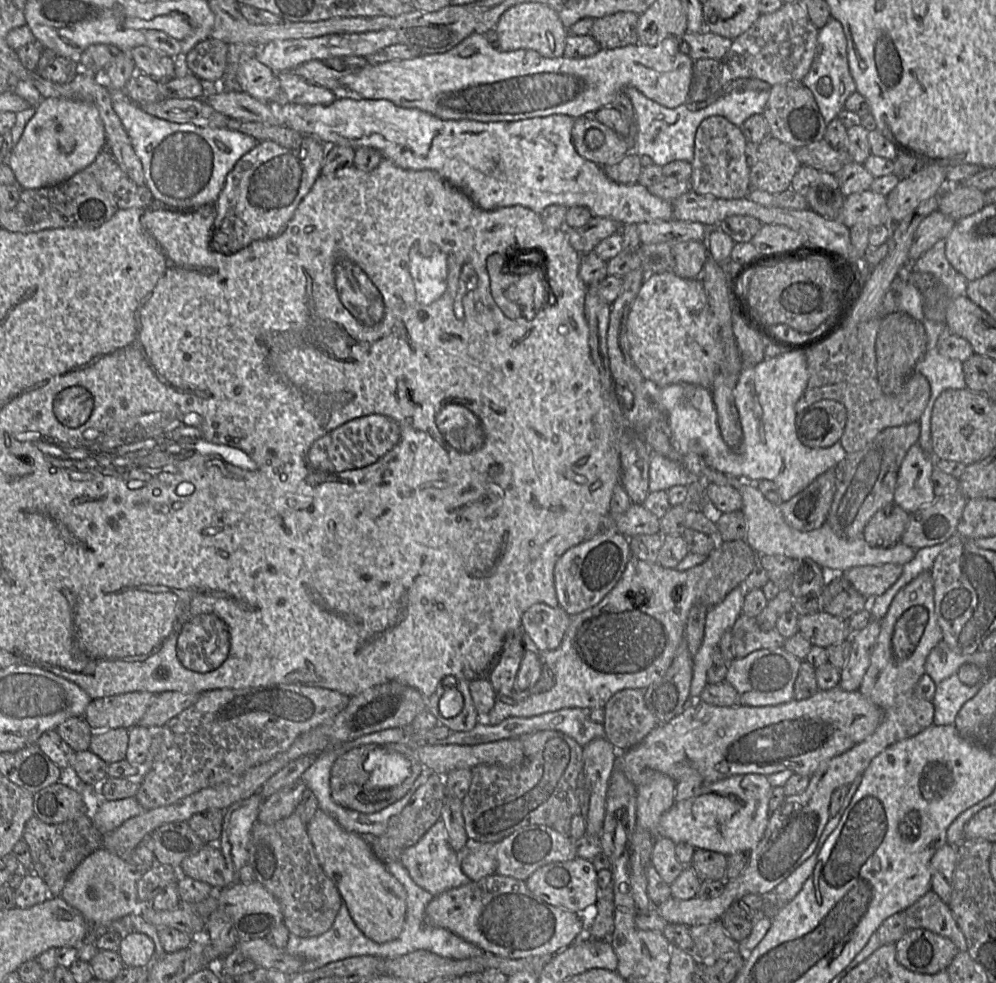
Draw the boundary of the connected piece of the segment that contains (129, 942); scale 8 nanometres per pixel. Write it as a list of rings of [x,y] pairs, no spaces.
[[[129,932],[124,935],[118,953],[124,967],[149,967],[155,959],[155,945],[146,934]]]

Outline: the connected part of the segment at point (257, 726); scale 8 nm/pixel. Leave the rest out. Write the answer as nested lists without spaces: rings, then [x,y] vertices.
[[[300,684],[221,688],[203,692],[192,706],[159,729],[162,746],[151,767],[143,770],[135,798],[149,811],[173,804],[201,789],[236,781],[251,767],[269,761],[287,750],[302,733],[331,722],[348,705],[349,699],[337,691]]]

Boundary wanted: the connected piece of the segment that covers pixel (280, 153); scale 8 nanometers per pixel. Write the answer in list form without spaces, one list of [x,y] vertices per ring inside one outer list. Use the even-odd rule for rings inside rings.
[[[304,136],[301,144],[297,148],[285,148],[274,141],[265,140],[265,141],[258,141],[257,145],[244,154],[234,165],[232,170],[227,174],[225,178],[224,186],[215,202],[216,207],[216,218],[213,224],[213,234],[212,234],[212,241],[211,246],[215,249],[221,248],[221,246],[226,243],[228,244],[229,251],[235,252],[238,251],[250,243],[256,240],[263,240],[277,236],[280,234],[283,229],[286,227],[288,222],[291,220],[297,206],[301,202],[301,200],[306,196],[306,194],[310,191],[313,184],[317,180],[318,176],[321,175],[322,166],[324,163],[325,154],[327,151],[327,146],[319,141],[317,138],[312,136]]]

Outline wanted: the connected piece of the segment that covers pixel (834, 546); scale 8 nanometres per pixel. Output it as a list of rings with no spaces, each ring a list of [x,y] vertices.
[[[710,467],[704,468],[703,477],[699,478],[703,478],[706,483],[732,486],[739,491],[743,502],[741,511],[747,523],[745,541],[758,555],[783,555],[791,559],[809,558],[821,567],[841,572],[857,566],[878,566],[887,563],[903,566],[915,556],[916,550],[902,542],[888,548],[880,548],[870,546],[863,537],[854,539],[840,537],[827,522],[818,529],[800,532],[787,524],[779,506],[768,501],[755,483],[738,479]]]

